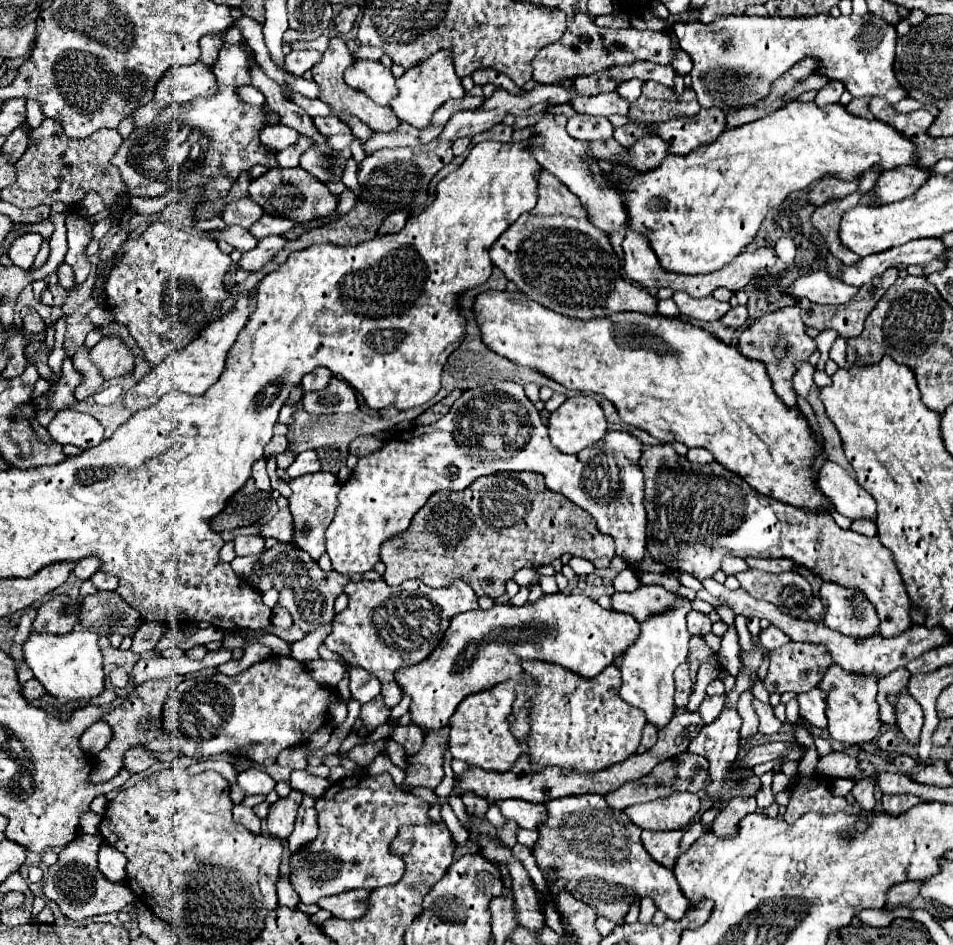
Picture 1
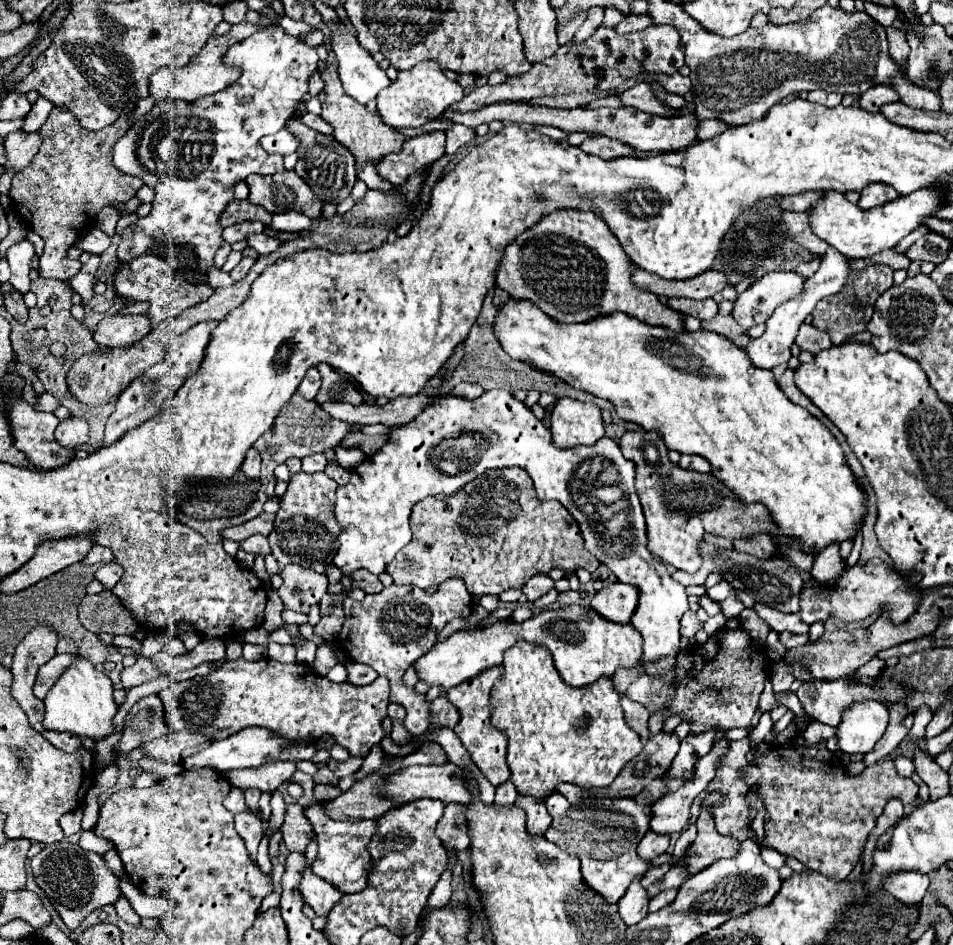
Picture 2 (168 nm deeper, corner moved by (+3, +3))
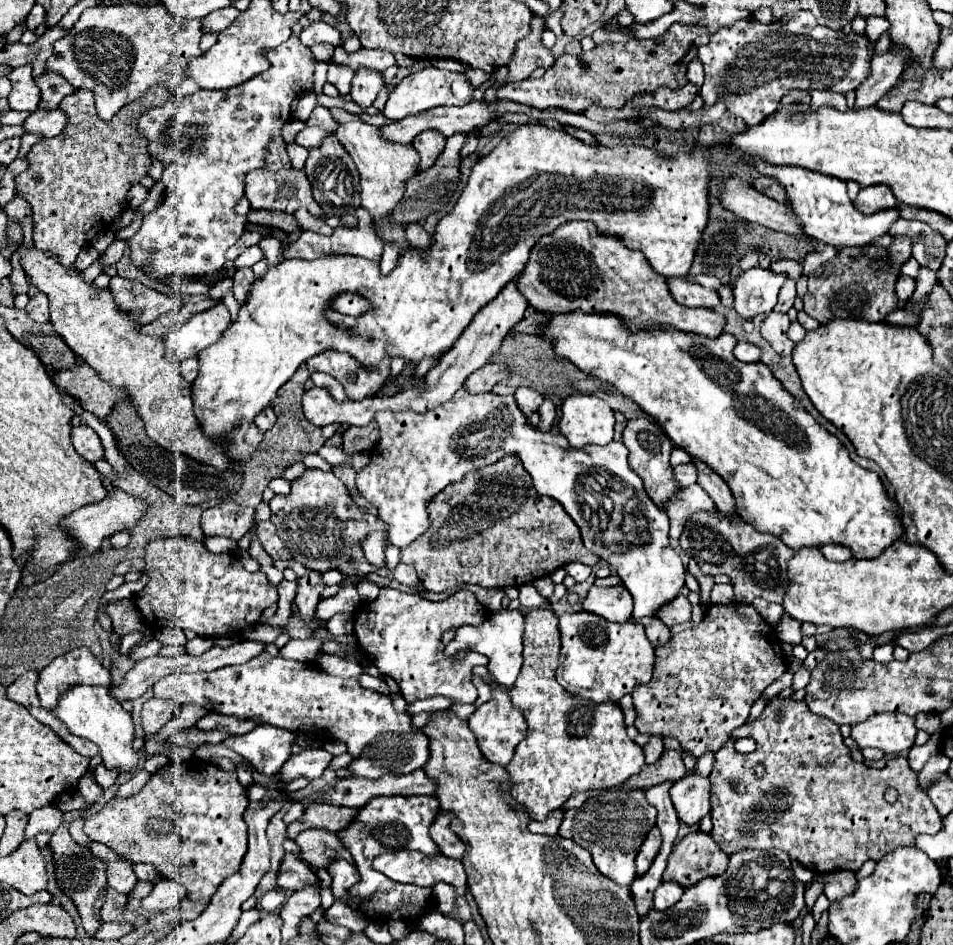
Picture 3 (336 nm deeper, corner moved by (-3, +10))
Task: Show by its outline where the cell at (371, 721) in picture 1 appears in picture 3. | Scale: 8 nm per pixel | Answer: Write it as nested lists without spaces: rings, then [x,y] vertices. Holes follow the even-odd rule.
[[[268,652],[258,654],[246,664],[224,666],[212,672],[196,672],[196,674],[174,672],[154,684],[154,696],[178,700],[180,706],[198,704],[220,714],[232,714],[238,718],[258,718],[270,726],[280,726],[286,730],[316,732],[316,734],[326,734],[330,738],[340,738],[348,744],[348,752],[354,758],[358,758],[364,746],[382,732],[414,732],[414,728],[410,728],[410,716],[406,712],[398,712],[392,706],[390,696],[382,696],[374,690],[362,688],[356,678],[342,680],[342,678],[326,674],[324,670],[318,670],[314,664],[288,660],[282,656],[274,658]]]

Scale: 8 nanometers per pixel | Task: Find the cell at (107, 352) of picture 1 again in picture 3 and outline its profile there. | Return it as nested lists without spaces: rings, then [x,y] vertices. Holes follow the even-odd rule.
[[[120,276],[112,278],[110,290],[116,298],[116,304],[122,310],[140,310],[142,312],[142,316],[138,318],[138,322],[142,322],[142,324],[150,324],[160,314],[166,314],[170,310],[178,310],[184,306],[184,302],[176,296],[160,294],[160,292],[140,284],[138,280],[128,280],[128,278],[120,278]]]

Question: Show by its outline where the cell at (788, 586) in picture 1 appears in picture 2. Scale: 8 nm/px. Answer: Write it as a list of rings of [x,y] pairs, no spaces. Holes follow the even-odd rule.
[[[706,543],[700,547],[702,549],[702,567],[698,573],[690,575],[682,570],[677,570],[672,573],[674,581],[680,581],[684,587],[688,585],[704,585],[708,573],[718,571],[724,579],[728,579],[734,589],[746,589],[756,601],[770,605],[782,613],[798,613],[800,609],[800,589],[802,589],[802,577],[798,573],[798,569],[794,565],[790,565],[788,559],[782,557],[774,557],[768,561],[758,561],[756,557],[750,557],[746,553],[738,553],[738,551],[722,551],[716,549],[714,545]]]

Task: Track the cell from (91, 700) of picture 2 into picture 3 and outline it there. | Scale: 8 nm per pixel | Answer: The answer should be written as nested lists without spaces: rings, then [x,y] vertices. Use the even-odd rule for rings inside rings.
[[[74,686],[62,694],[52,714],[58,716],[74,736],[86,738],[100,748],[102,764],[106,766],[106,770],[116,770],[118,774],[130,774],[132,770],[136,770],[140,758],[138,758],[138,752],[132,748],[134,722],[132,722],[132,716],[124,712],[120,702],[116,702],[110,696],[110,688]]]

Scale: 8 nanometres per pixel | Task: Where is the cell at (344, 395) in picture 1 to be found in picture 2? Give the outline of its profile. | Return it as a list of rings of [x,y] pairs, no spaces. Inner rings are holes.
[[[318,365],[318,371],[322,375],[320,393],[314,399],[318,405],[324,405],[328,401],[330,403],[344,401],[344,403],[352,403],[352,405],[362,403],[362,395],[350,377],[346,377],[346,379],[344,379],[344,375],[340,377],[340,373],[336,369],[332,369],[330,365]]]

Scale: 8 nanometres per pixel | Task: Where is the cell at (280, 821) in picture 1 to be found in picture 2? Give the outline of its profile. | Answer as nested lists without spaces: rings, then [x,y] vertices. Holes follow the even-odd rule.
[[[288,803],[284,813],[284,823],[280,827],[282,839],[288,847],[288,851],[304,851],[310,837],[312,837],[312,825],[304,817],[304,809],[298,803]]]

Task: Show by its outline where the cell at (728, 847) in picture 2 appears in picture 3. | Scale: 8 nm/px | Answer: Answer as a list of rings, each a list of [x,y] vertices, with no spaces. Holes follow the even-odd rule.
[[[694,830],[674,846],[662,880],[678,882],[682,888],[690,888],[706,876],[724,874],[726,866],[728,854],[718,848],[710,834]]]

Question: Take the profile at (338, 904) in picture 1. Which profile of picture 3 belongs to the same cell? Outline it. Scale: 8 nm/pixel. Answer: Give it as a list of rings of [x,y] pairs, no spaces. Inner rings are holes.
[[[284,854],[278,870],[278,886],[286,890],[302,890],[316,882],[316,874],[294,854]]]

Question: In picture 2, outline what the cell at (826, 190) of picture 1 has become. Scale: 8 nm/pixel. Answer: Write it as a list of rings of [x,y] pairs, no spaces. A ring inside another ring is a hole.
[[[804,191],[798,195],[780,197],[780,207],[786,211],[808,211],[812,205],[820,201],[820,191]]]

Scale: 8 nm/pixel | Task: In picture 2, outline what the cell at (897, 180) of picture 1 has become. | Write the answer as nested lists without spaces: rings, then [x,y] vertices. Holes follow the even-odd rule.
[[[868,185],[868,189],[860,191],[860,201],[858,205],[862,209],[872,209],[878,205],[884,205],[888,201],[898,199],[900,195],[896,195],[896,191],[890,185]]]

